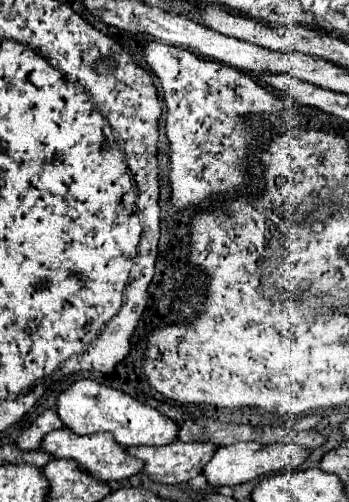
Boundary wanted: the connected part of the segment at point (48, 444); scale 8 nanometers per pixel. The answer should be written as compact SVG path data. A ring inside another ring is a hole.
M60 428L60 430L52 430L48 432L42 442L40 448L46 450L48 454L52 454L54 458L66 458L66 460L74 460L80 464L80 468L88 474L92 474L96 480L100 482L110 482L110 480L124 480L130 478L134 474L138 474L142 470L142 462L138 458L132 458L126 454L126 450L116 444L116 440L104 432L104 434L74 434L68 428Z

